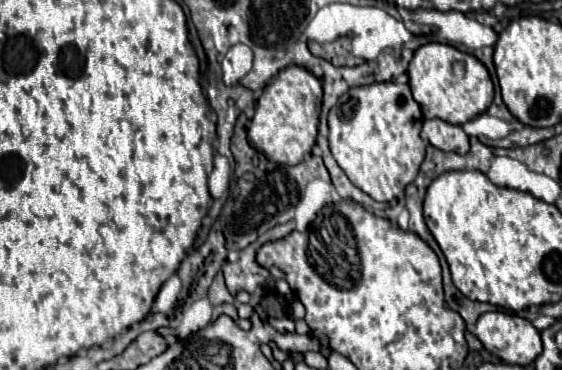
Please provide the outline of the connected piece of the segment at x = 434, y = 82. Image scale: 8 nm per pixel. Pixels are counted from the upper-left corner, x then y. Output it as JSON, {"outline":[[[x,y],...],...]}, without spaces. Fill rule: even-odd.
{"outline":[[[428,43],[416,49],[408,67],[408,77],[412,95],[420,105],[424,119],[438,117],[452,125],[464,125],[476,115],[486,113],[494,97],[494,85],[488,69],[474,55],[442,43]]]}

